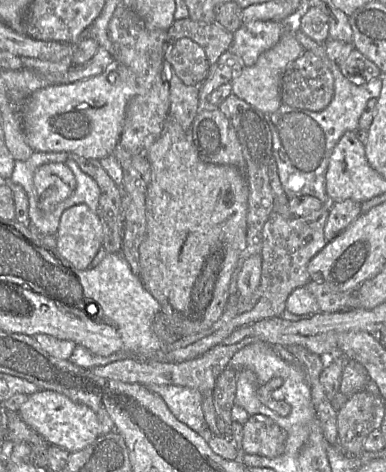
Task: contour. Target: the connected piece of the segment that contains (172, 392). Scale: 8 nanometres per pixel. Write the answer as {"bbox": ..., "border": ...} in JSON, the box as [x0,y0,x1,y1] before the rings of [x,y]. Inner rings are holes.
{"bbox":[146,385,212,441],"border":[[[172,385],[146,387],[162,397],[169,410],[180,422],[200,434],[206,441],[212,438],[212,433],[205,421],[202,394],[199,391]]]}

